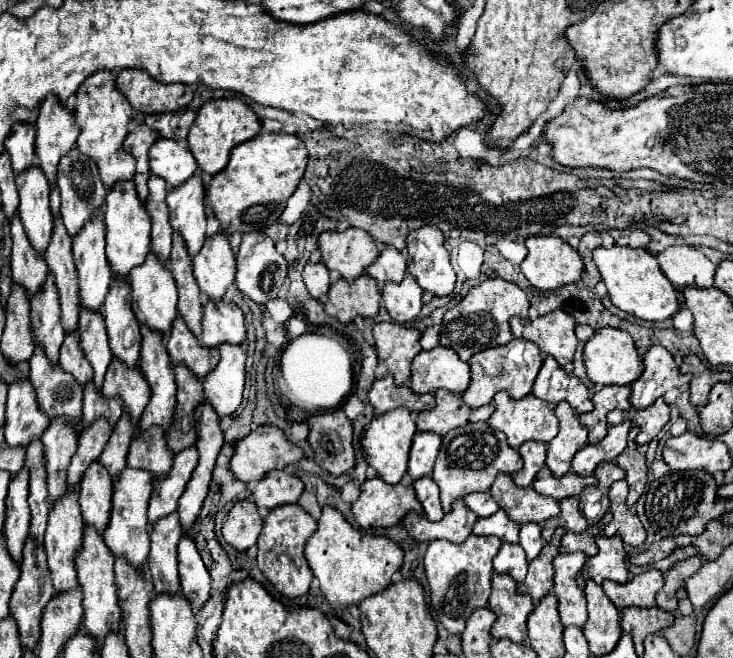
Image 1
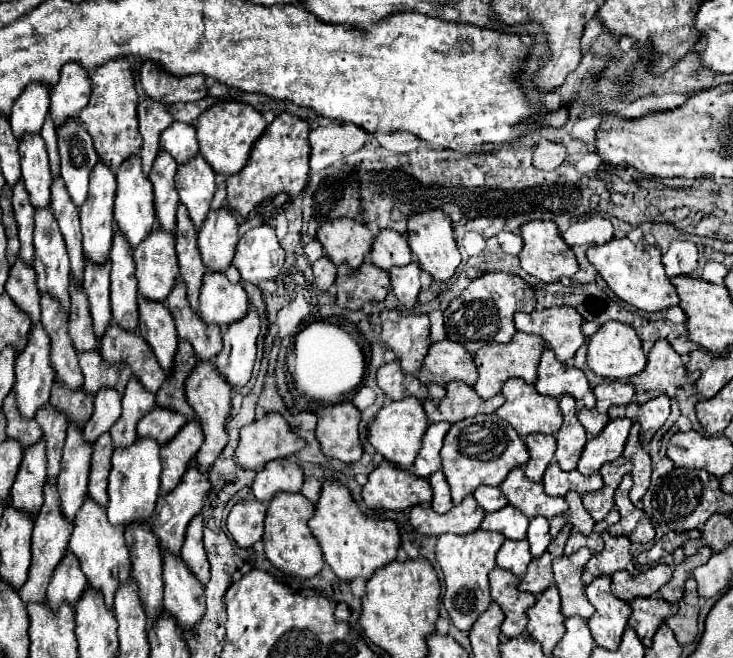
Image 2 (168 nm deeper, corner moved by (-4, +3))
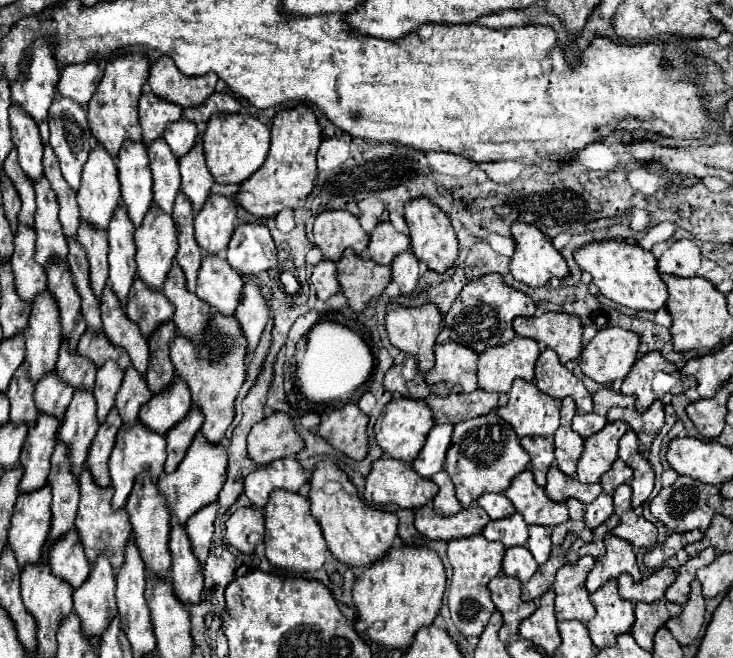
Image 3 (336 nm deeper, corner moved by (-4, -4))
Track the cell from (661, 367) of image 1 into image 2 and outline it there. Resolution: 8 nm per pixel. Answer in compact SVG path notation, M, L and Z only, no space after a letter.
M660 339L648 353L646 369L628 381L636 387L636 403L646 403L658 395L664 395L670 385L686 387L694 384L689 381L692 373L688 373L680 355L670 347L670 343Z

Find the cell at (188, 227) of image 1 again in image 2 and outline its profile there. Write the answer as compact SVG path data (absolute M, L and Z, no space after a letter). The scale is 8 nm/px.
M196 155L192 161L178 167L174 181L180 203L188 209L194 227L200 229L206 213L210 211L210 201L216 191L216 173L200 155Z

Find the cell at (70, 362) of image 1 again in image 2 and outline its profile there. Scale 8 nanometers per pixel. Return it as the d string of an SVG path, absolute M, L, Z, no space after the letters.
M70 285L70 319L68 319L68 335L72 339L72 345L76 347L76 353L86 353L96 349L96 335L92 331L92 317L88 311L88 299L82 289L76 285Z

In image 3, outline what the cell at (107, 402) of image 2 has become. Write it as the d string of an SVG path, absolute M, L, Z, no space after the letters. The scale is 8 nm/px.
M108 360L102 368L98 368L94 398L98 402L98 420L100 422L104 422L108 412L112 410L116 392L120 390L120 384L122 384L122 378L124 378L122 368L118 368L118 364L114 364L112 360Z

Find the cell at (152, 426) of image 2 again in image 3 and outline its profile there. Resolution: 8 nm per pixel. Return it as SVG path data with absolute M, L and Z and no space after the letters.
M176 376L174 388L170 388L170 392L162 392L162 396L152 396L150 402L146 402L140 408L138 418L150 430L164 434L166 430L170 430L174 424L178 424L188 414L190 404L192 404L190 390Z

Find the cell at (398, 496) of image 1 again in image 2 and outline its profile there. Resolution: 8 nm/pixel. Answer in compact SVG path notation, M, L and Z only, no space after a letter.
M382 461L368 475L368 483L362 487L362 499L368 509L406 511L414 505L430 503L432 489L426 479L400 471L392 463Z

